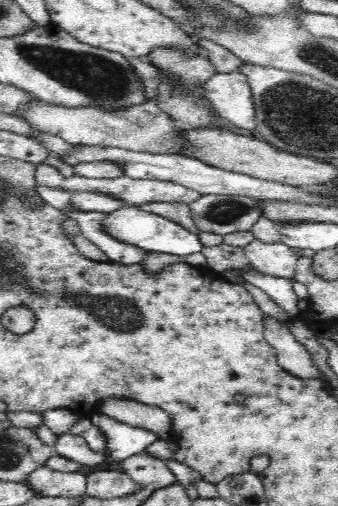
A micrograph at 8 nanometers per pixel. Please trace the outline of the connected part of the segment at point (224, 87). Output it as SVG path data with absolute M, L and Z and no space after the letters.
M238 70L217 73L204 84L202 99L212 106L217 118L229 122L237 131L254 134L256 112L252 101L252 91L246 76Z

